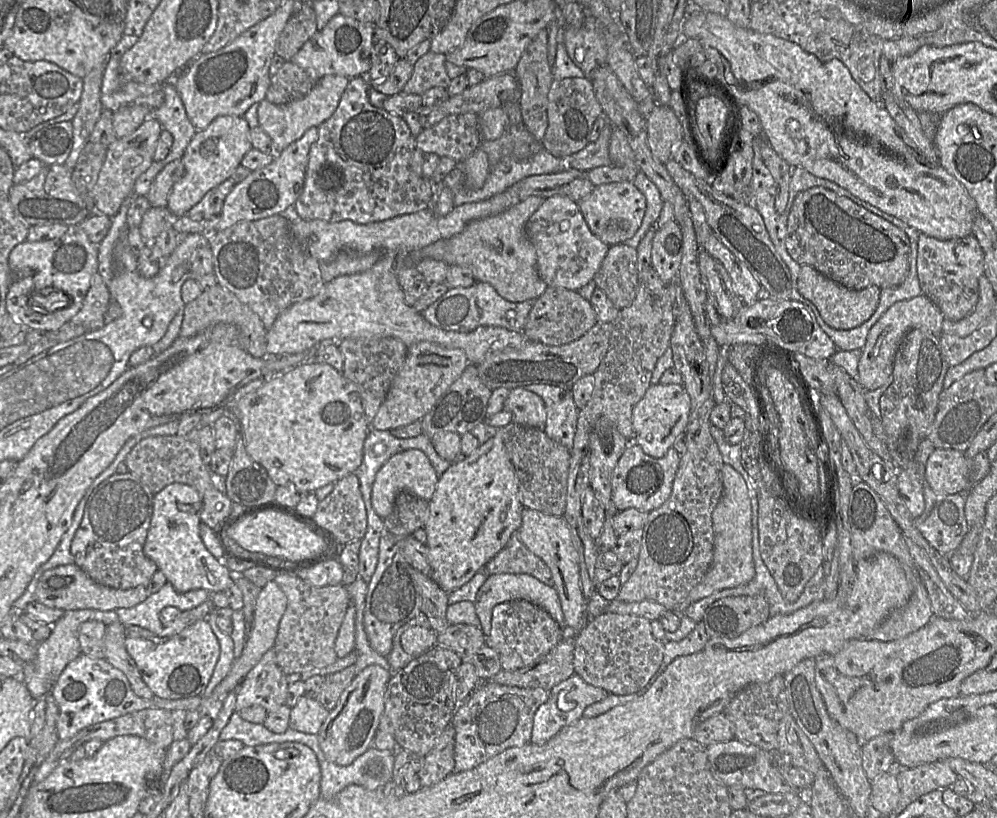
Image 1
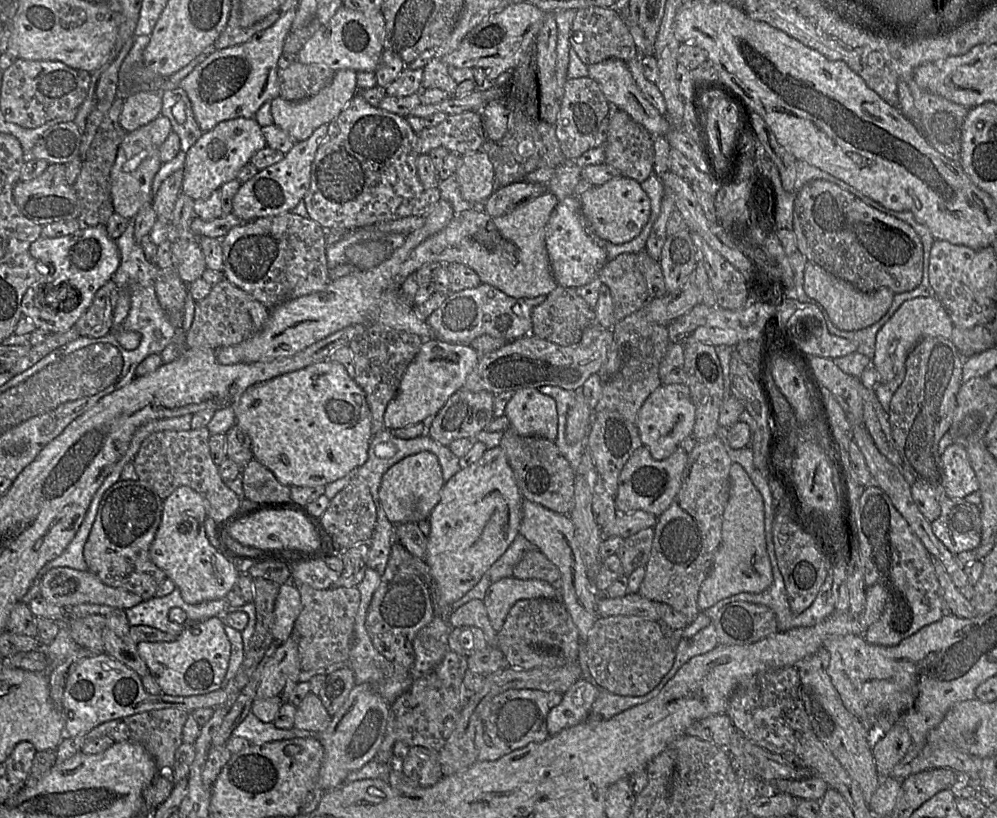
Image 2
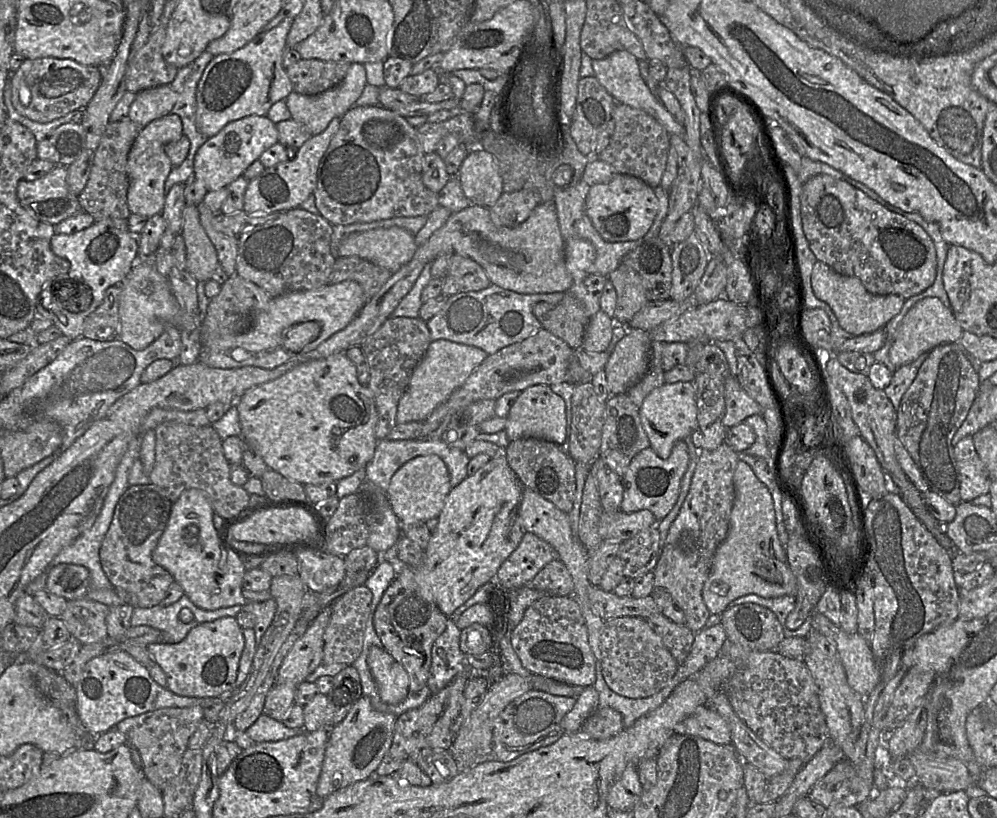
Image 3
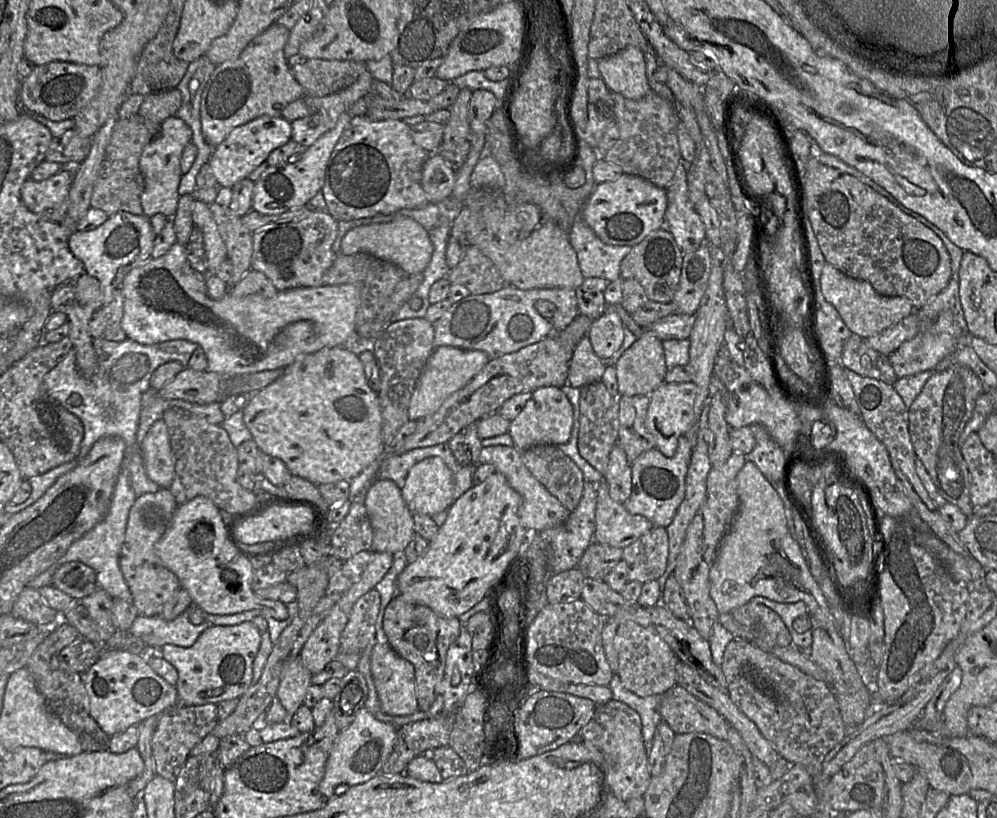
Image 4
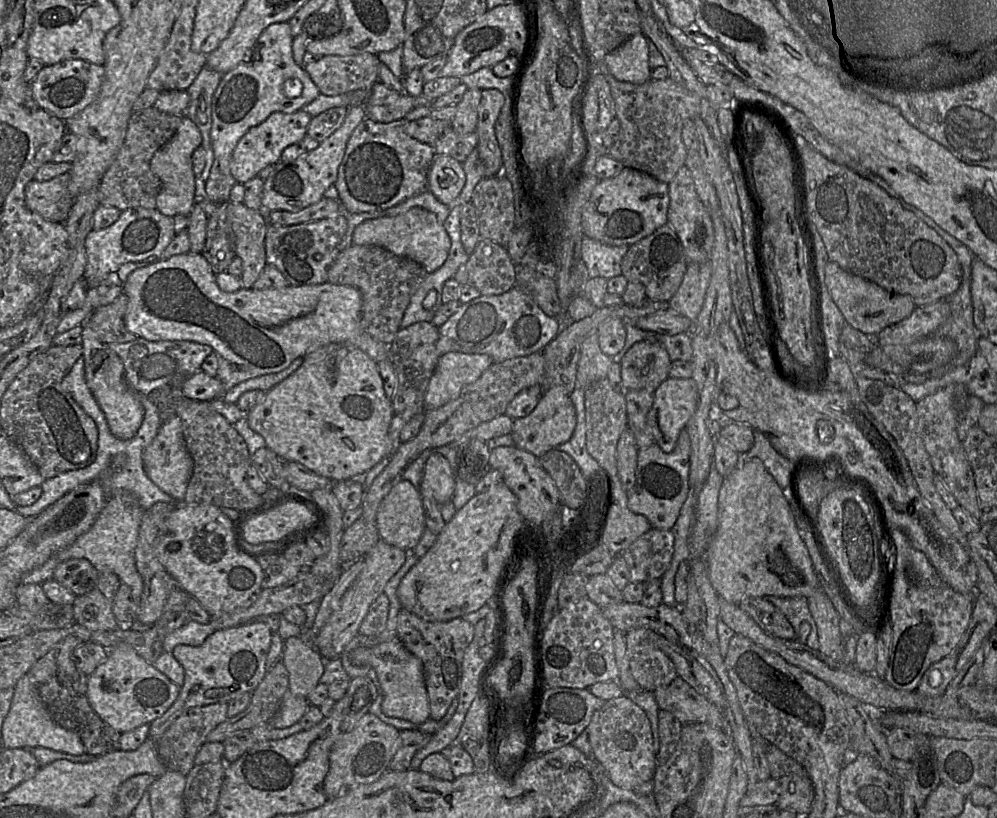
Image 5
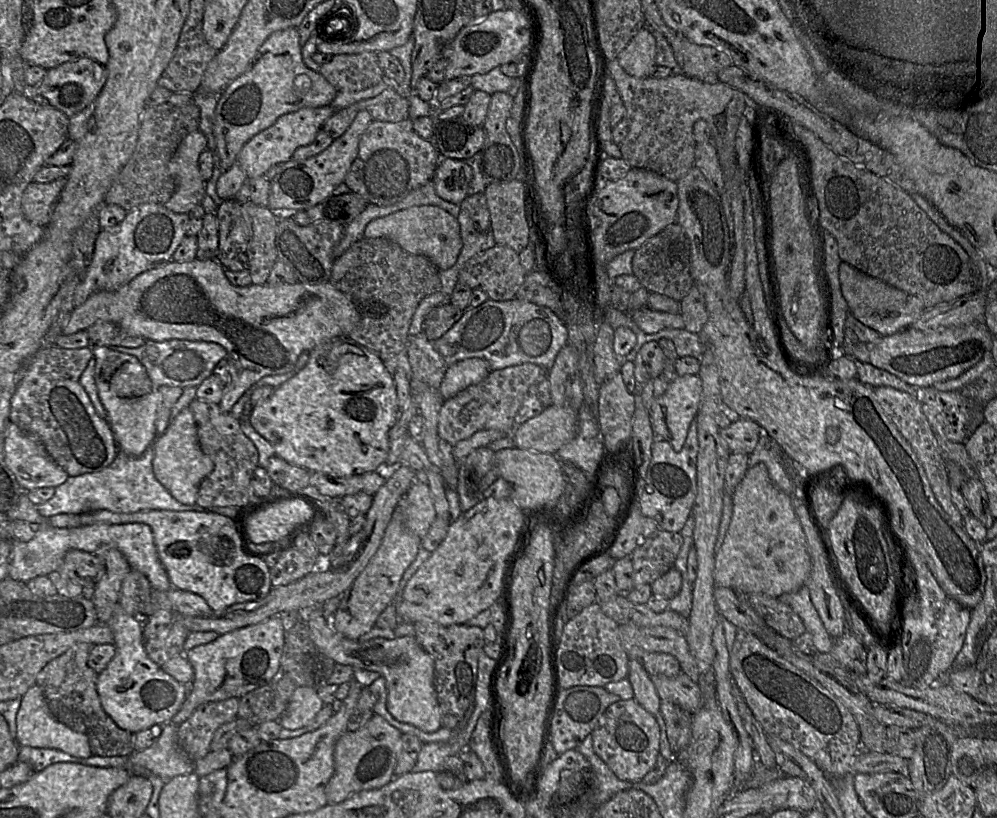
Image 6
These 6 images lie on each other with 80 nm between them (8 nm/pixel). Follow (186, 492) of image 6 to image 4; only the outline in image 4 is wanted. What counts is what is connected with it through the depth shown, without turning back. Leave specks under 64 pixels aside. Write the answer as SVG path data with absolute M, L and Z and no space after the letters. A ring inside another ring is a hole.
M164 420L149 429L140 448L147 476L160 488L169 489L175 474L175 456Z

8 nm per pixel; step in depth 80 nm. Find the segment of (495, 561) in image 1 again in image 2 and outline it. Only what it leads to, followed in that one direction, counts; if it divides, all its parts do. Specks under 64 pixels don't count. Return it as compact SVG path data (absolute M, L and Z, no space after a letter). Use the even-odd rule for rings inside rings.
M538 549L527 551L513 571L518 579L537 579L549 583L558 593L562 588L559 569Z

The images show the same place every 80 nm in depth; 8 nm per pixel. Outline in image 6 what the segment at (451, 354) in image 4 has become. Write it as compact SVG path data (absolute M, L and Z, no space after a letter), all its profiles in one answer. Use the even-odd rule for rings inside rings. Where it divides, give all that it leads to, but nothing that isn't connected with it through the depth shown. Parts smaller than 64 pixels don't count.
M468 358L447 366L439 393L448 400L471 385L483 381L491 372L489 363L481 358Z

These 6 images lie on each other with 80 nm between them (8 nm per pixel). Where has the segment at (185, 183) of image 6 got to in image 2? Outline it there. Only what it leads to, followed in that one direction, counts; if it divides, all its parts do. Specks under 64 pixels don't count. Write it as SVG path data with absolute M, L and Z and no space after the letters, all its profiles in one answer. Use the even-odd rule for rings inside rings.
M160 115L139 129L126 133L110 172L111 199L116 214L133 219L143 206L153 203L152 183L163 164L159 149L171 132L173 131L170 120Z

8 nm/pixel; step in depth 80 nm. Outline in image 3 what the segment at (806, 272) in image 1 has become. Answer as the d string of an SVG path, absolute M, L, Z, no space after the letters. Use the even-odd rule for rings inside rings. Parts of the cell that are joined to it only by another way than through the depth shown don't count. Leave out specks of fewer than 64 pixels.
M821 261L814 264L810 283L814 295L831 307L840 326L854 336L870 334L882 329L900 313L905 301L895 294L869 293L858 278L839 274Z

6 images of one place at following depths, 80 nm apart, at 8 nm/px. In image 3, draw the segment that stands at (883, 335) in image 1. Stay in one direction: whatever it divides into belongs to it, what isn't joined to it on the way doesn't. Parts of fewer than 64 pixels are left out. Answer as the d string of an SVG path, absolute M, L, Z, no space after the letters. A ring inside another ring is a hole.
M943 287L940 295L924 298L909 309L897 330L888 337L883 346L887 346L887 364L883 364L894 373L901 366L914 362L922 354L939 345L957 343L963 332L964 330L953 314Z

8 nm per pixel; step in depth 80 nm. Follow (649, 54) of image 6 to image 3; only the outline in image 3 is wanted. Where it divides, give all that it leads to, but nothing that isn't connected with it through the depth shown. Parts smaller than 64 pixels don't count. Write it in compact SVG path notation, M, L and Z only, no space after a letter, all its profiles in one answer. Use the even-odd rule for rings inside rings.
M625 50L615 51L602 59L593 60L592 68L594 77L598 79L616 103L645 111L661 124L670 135L677 135L684 139L684 126L675 120L648 88L640 74L639 60L633 54Z

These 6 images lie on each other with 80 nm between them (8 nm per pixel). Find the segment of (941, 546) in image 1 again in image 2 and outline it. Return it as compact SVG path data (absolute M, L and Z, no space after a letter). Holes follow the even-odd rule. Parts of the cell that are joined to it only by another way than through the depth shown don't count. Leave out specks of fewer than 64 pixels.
M935 495L941 513L931 522L935 536L954 555L973 550L981 542L981 509L964 498Z

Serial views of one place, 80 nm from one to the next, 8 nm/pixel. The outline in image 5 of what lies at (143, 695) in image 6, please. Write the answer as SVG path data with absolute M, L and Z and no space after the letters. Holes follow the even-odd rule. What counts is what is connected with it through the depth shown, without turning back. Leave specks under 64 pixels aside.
M128 644L109 650L107 658L88 676L87 698L93 710L114 730L123 734L149 725L176 701L180 686L139 656Z

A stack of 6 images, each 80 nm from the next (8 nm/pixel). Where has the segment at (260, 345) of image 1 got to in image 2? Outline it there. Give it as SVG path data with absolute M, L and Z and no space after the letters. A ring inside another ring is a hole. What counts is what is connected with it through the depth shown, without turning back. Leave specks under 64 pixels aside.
M224 278L212 287L207 297L196 303L193 321L186 333L186 347L218 349L239 344L266 326L271 309Z

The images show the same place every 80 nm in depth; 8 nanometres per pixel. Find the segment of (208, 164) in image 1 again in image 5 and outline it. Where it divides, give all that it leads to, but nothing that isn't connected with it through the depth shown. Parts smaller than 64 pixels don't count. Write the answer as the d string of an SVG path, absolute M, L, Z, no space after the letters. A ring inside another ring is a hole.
M303 110L293 113L274 112L265 121L250 128L233 150L229 174L238 184L243 184L256 177L266 166L278 163L286 147L299 143L307 136L307 128L312 117Z

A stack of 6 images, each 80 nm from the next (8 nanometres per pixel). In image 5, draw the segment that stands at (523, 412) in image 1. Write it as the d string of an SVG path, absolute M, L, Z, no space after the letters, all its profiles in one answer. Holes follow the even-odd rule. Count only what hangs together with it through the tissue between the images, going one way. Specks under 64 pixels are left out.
M545 388L537 406L526 417L513 421L511 436L515 446L540 457L572 437L577 423L573 402L565 388Z

